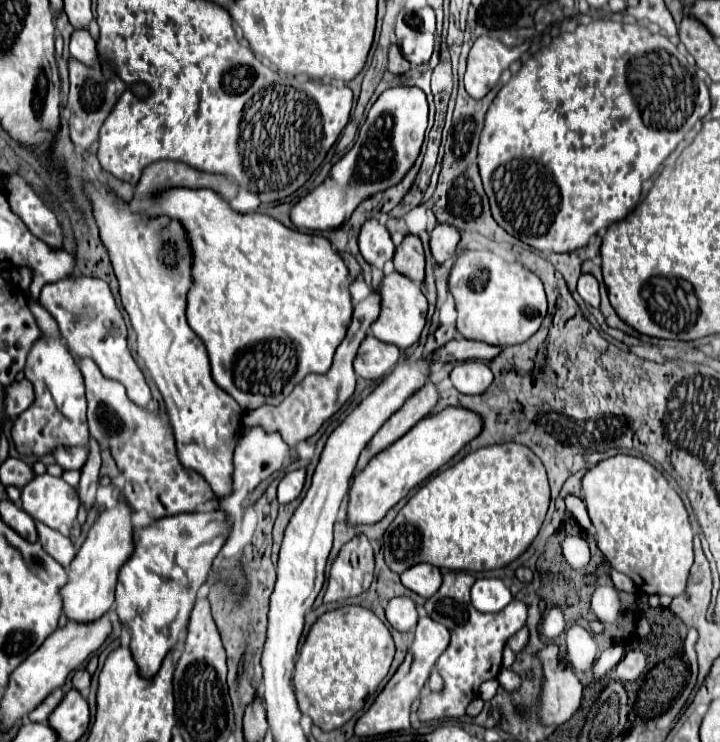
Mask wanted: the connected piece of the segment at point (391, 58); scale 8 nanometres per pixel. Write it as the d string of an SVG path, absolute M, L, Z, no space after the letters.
M392 44L390 52L388 52L388 70L392 74L404 74L404 72L408 72L408 68L410 68L408 60L402 56L400 48L396 44Z

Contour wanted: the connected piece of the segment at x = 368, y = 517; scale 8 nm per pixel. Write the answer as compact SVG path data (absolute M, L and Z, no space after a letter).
M444 408L438 414L430 414L420 420L398 442L382 450L368 466L352 480L348 490L348 520L352 524L376 524L384 514L398 504L408 492L454 458L472 438L482 430L482 418L468 408Z

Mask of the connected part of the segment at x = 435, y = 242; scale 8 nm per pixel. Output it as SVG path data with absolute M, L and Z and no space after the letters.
M438 224L430 236L430 250L438 264L452 258L456 246L460 242L460 230L452 224Z

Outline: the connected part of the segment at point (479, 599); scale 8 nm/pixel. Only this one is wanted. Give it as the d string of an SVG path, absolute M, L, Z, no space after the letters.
M478 578L472 586L472 604L480 612L498 612L510 602L512 594L498 578Z

